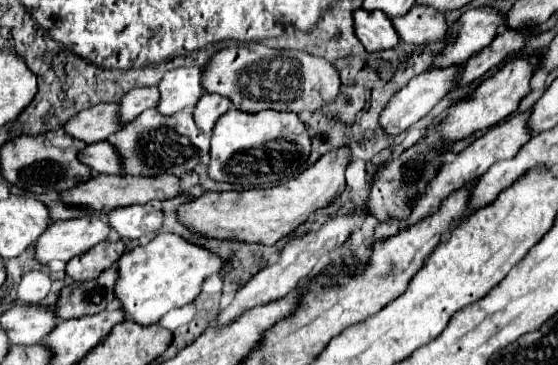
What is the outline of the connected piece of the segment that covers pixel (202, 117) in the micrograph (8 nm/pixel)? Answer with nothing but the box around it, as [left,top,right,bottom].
[193,93,233,135]

